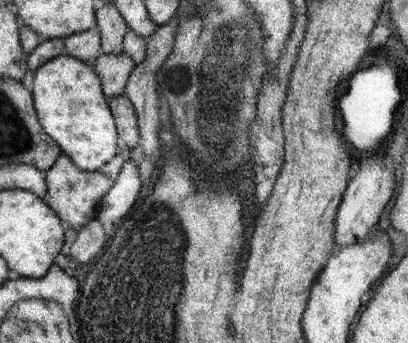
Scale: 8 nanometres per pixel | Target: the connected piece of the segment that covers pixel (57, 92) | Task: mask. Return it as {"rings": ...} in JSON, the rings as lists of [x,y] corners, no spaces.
{"rings":[[[63,53],[34,71],[31,93],[41,128],[55,139],[62,154],[67,155],[79,169],[98,171],[118,155],[115,118],[93,66]]]}

